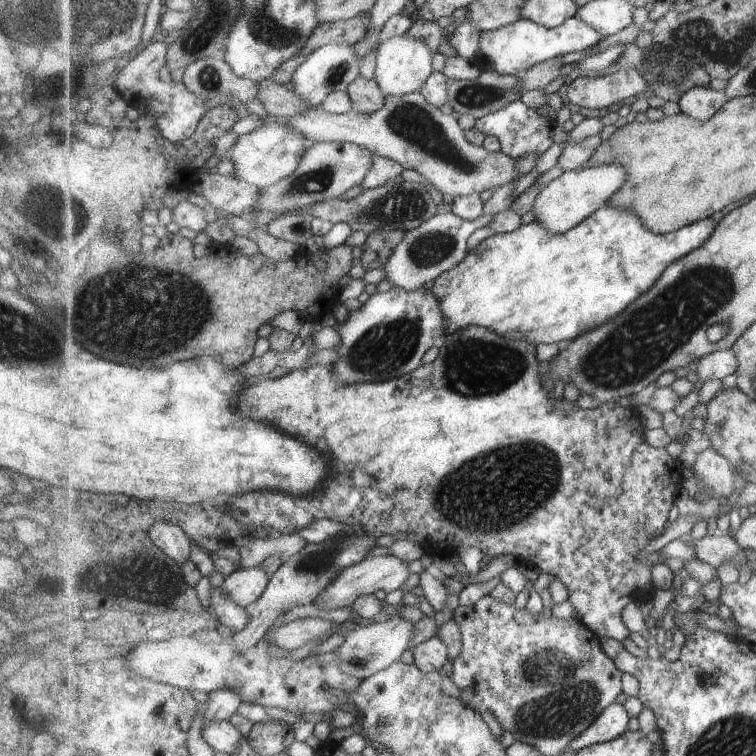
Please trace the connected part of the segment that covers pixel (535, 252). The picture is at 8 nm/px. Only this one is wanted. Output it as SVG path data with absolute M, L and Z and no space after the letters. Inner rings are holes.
M608 205L597 210L592 216L589 216L584 222L574 227L570 232L561 235L555 235L550 232L542 223L535 221L529 225L522 225L515 231L506 234L494 234L487 238L477 249L474 249L456 268L445 272L430 289L431 293L441 301L441 307L447 316L449 326L453 330L469 329L470 327L484 327L487 330L496 331L502 336L508 337L511 341L526 341L527 343L550 344L556 342L558 344L576 340L590 329L606 324L611 318L621 315L626 308L633 302L641 299L641 296L655 285L655 282L664 274L664 271L673 265L677 260L688 256L697 248L700 248L716 230L717 224L714 220L706 219L706 222L700 221L693 225L688 225L683 229L676 230L667 235L654 234L652 230L646 228L646 224L642 222L642 218L638 213L626 210L622 207Z

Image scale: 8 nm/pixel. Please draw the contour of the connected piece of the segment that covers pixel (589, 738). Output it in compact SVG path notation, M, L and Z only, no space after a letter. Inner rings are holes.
M614 703L596 719L588 731L575 738L575 741L567 746L565 752L579 753L583 748L613 741L624 736L628 728L630 728L630 714L626 706Z

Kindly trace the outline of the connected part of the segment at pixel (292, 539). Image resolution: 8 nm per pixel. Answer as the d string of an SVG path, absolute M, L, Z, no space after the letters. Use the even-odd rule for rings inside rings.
M276 533L265 539L254 539L242 548L236 548L241 555L240 568L261 567L268 558L278 556L282 562L288 562L294 555L303 551L310 544L302 533L285 535Z

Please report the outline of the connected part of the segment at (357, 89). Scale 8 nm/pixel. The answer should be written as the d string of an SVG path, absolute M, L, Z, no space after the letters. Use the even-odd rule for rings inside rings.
M361 75L349 85L348 91L353 98L354 109L359 113L371 115L386 106L387 96L376 78L370 80Z

